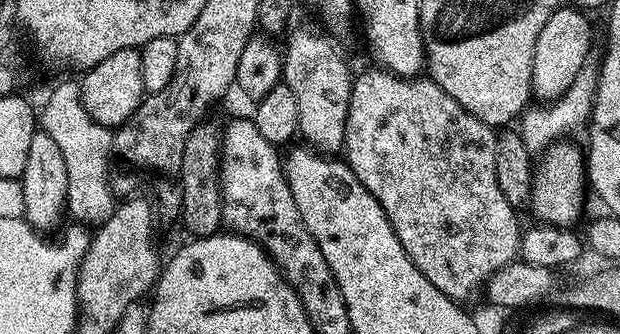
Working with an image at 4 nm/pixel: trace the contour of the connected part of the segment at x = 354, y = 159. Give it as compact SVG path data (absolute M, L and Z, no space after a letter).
M374 69L378 71L366 71L362 76L355 78L350 85L350 104L346 114L346 142L344 144L344 162L356 173L356 177L380 201L396 237L400 237L400 245L404 245L406 255L436 285L436 289L444 292L448 298L455 301L466 301L470 294L477 289L477 279L481 277L485 267L497 269L507 263L515 262L516 256L520 251L520 226L516 216L516 208L510 204L508 197L500 189L500 181L496 173L496 157L494 156L494 145L496 142L495 132L491 124L482 122L477 115L470 111L465 111L458 102L440 85L429 77L407 77L398 74L396 71L385 69Z

